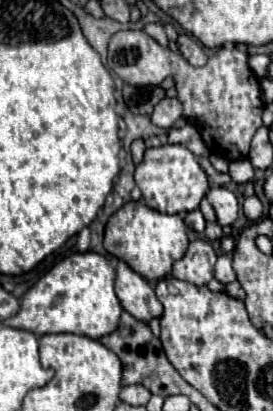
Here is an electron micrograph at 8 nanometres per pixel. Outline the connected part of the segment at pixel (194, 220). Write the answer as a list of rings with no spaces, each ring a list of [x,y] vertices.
[[[199,210],[187,212],[187,214],[185,214],[185,224],[187,224],[191,230],[195,230],[197,234],[203,234],[203,232],[205,232],[205,218],[203,218],[203,214],[201,214]]]

